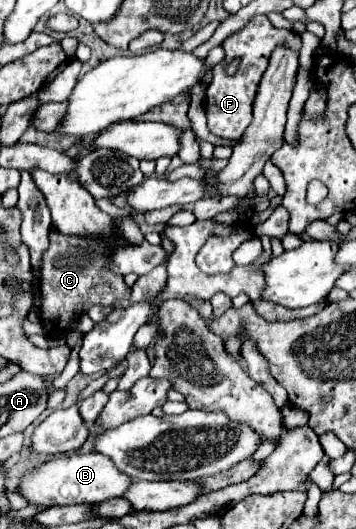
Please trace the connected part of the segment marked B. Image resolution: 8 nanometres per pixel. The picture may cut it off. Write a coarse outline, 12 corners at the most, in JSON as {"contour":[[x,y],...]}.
{"contour":[[102,453],[44,463],[20,483],[28,503],[122,497],[132,477]]}

